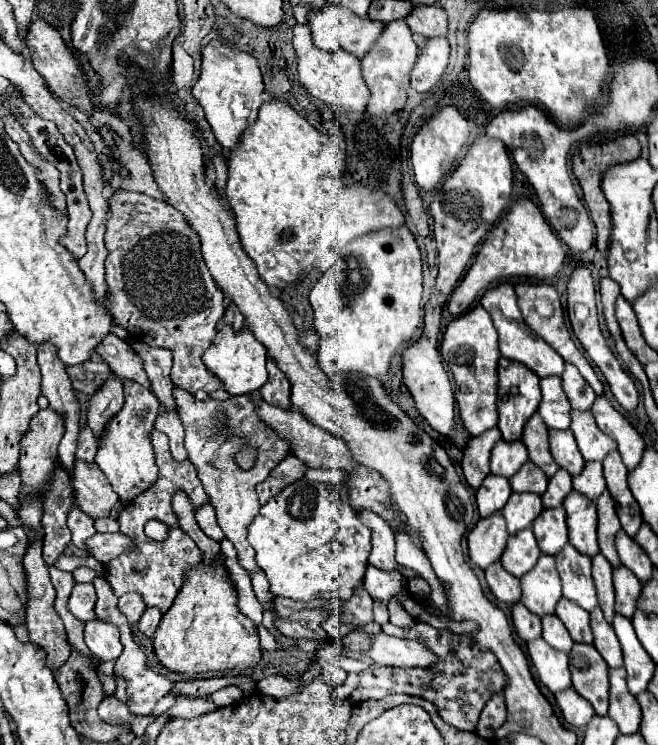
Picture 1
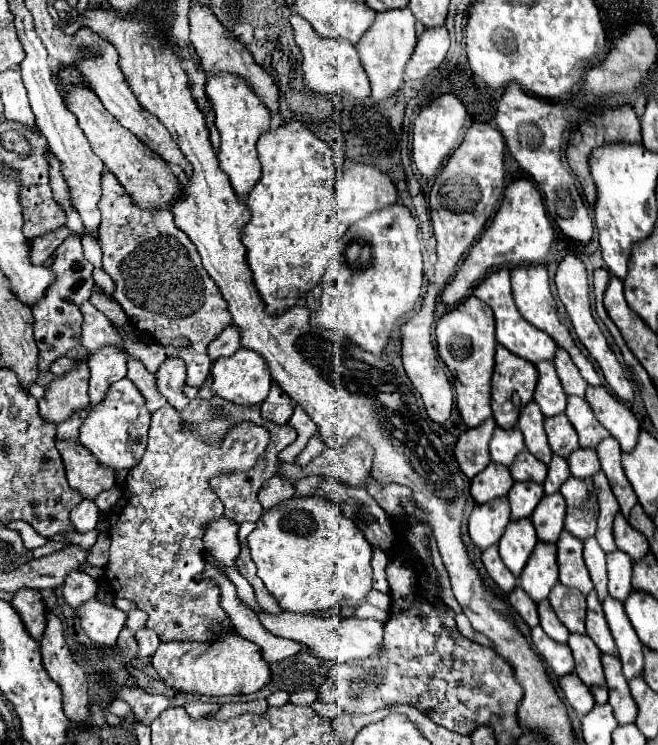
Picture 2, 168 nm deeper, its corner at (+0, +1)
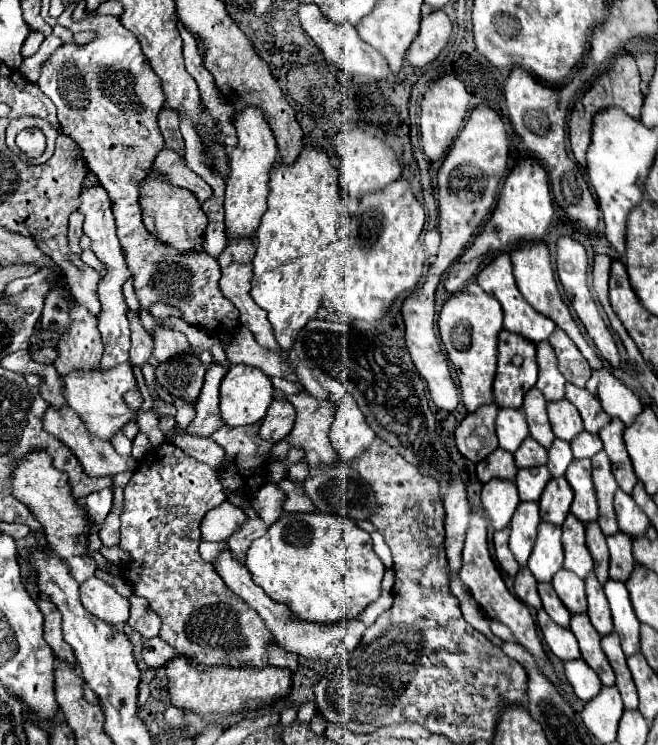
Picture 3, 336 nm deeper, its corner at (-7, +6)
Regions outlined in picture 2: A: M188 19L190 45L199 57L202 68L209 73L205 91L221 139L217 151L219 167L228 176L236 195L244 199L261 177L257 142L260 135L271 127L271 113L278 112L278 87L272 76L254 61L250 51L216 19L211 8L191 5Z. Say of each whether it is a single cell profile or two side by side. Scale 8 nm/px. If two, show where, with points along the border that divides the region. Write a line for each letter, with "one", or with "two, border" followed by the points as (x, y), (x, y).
A: two, border (209, 76), (224, 70), (239, 75), (272, 112)

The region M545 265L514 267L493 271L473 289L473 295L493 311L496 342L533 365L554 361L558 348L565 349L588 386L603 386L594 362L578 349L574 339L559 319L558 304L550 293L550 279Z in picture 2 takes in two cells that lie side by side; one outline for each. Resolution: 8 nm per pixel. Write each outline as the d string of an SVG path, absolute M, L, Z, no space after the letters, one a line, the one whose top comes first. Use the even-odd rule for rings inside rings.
M540 264L538 266L514 267L509 268L509 270L512 295L520 315L522 315L528 323L532 324L532 326L546 332L558 348L566 350L572 362L576 365L577 370L579 370L580 375L582 375L582 378L588 383L588 386L603 386L600 375L598 375L599 373L597 373L594 367L594 362L582 354L583 352L576 346L570 330L568 330L568 327L559 319L557 311L558 304L552 293L550 293L550 279L546 266Z
M507 267L493 271L484 281L473 289L473 295L477 299L486 303L493 311L495 320L496 342L501 347L508 349L513 355L518 355L533 365L537 365L542 361L554 361L558 347L546 332L532 326L528 323L516 308L516 304L511 290L510 270Z

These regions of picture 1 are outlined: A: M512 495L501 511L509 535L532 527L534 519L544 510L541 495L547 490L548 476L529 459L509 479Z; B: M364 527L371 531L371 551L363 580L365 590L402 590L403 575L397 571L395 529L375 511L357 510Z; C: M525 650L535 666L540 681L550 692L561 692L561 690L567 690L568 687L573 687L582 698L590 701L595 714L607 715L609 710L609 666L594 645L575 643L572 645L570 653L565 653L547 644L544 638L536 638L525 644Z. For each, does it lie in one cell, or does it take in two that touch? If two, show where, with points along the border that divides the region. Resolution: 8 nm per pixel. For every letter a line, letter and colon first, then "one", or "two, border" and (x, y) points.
A: two, border (513, 492), (531, 491), (540, 495)
B: two, border (369, 565), (385, 570), (396, 570)
C: two, border (569, 653), (568, 666), (572, 686)

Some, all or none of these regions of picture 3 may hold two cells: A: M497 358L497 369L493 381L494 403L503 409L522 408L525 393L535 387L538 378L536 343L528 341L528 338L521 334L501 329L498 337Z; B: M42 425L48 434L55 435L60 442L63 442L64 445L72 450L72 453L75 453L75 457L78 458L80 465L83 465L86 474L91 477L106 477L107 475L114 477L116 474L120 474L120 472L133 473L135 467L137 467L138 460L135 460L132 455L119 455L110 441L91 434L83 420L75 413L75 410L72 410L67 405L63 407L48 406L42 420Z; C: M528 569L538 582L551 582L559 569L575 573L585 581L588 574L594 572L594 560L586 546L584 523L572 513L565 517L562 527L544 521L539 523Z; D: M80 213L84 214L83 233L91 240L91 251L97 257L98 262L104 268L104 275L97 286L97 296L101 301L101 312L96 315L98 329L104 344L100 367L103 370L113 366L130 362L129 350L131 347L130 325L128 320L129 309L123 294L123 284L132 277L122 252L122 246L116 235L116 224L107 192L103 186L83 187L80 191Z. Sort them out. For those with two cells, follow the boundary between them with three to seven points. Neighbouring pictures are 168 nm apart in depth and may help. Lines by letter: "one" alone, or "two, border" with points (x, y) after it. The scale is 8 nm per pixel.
A: one
B: one
C: two, border (562, 527), (562, 548), (563, 568)
D: one

